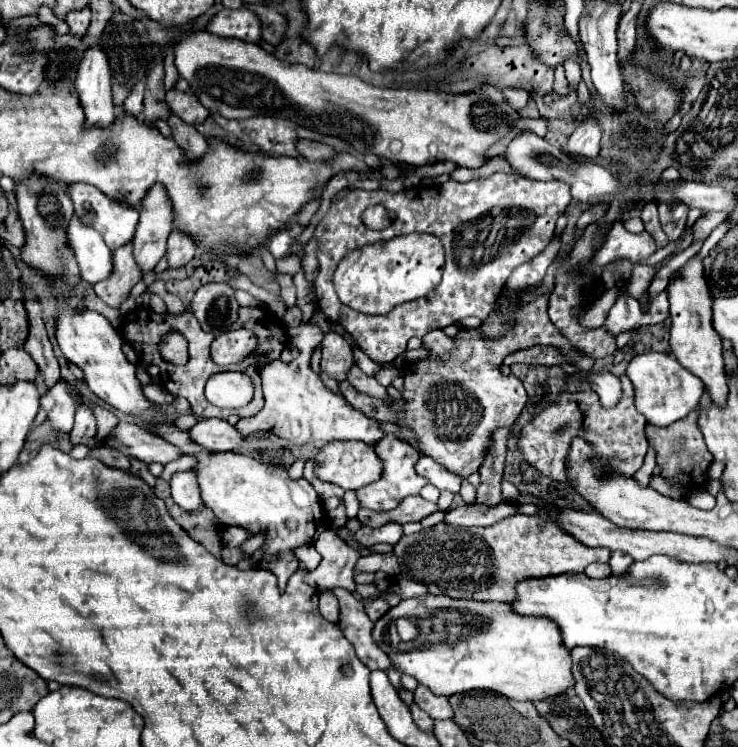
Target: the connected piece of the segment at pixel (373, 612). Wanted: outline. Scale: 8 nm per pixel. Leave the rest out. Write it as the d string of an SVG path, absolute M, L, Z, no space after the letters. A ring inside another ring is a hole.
M375 599L375 601L371 601L371 603L365 603L365 613L375 621L375 619L379 619L379 617L383 617L385 613L389 611L389 603L385 601L385 599Z

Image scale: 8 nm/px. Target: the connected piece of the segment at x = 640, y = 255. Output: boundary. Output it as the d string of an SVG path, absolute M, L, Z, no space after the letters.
M615 223L607 235L605 245L595 253L593 263L605 267L619 257L627 257L629 261L639 263L641 259L649 257L655 249L655 241L651 239L651 235L647 235L647 231L633 235L623 227L623 223Z

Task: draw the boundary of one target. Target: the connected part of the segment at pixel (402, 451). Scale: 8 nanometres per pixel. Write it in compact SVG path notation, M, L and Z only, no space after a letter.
M387 435L385 439L381 439L375 445L375 451L377 451L379 459L383 461L383 473L375 483L361 487L357 491L357 499L359 499L361 507L373 509L377 513L385 513L385 511L393 511L407 495L417 495L421 491L421 487L427 485L427 479L419 477L415 471L415 463L419 461L419 451L405 441L399 441L395 435Z

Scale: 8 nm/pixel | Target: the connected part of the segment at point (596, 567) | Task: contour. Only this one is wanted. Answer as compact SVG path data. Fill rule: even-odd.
M594 562L585 568L584 573L593 579L603 579L611 575L611 568L608 563Z

